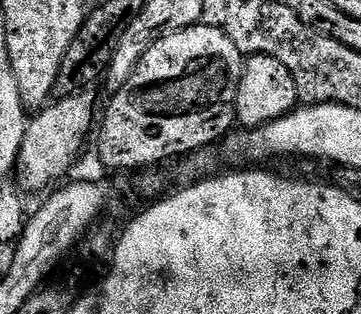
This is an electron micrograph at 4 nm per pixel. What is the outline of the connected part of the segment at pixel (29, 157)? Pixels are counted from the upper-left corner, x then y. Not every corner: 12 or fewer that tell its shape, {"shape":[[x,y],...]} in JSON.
{"shape":[[69,97],[28,122],[19,177],[56,186],[89,137],[93,105]]}

